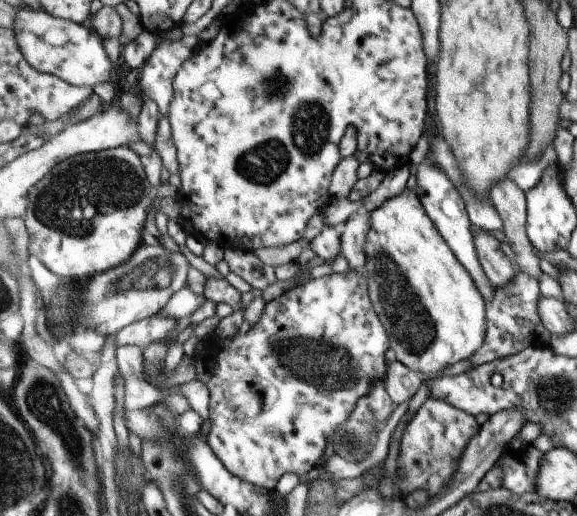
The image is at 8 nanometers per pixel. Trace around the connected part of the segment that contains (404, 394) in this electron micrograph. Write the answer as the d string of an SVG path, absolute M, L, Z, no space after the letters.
M399 360L388 363L388 375L385 379L388 394L393 398L395 405L409 401L419 387L425 382L425 375L413 371Z

